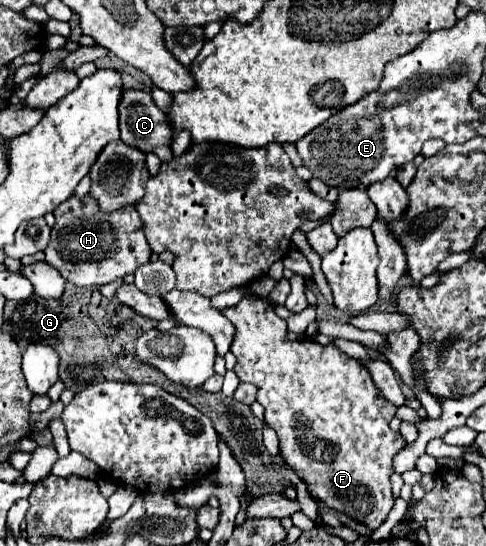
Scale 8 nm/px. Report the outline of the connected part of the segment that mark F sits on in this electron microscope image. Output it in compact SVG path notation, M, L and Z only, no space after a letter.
M243 298L239 304L223 308L223 316L235 326L231 344L231 352L237 358L235 372L241 380L257 386L257 402L265 408L265 422L279 436L279 450L285 462L305 480L313 498L377 530L395 504L389 482L393 456L405 448L405 438L389 428L397 406L379 394L369 370L337 346L321 346L313 340L287 340L287 322L275 314L275 304L263 298Z

